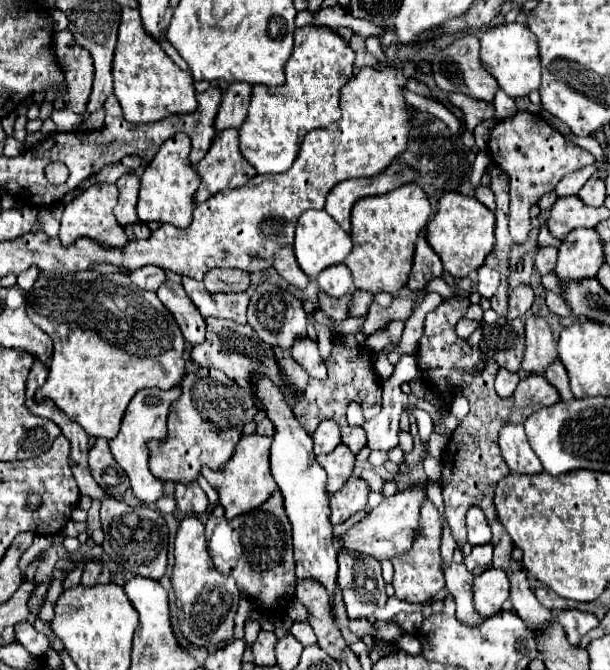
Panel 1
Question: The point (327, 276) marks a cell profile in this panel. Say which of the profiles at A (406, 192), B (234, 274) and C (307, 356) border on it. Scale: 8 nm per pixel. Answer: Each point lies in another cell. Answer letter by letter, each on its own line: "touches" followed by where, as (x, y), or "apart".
A: touches (350, 273)
B: apart
C: apart

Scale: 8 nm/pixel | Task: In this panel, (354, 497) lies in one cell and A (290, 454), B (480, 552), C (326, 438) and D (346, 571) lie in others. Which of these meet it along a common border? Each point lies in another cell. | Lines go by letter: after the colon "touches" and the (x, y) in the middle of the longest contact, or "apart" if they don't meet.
A: touches (329, 510)
B: apart
C: apart
D: apart

